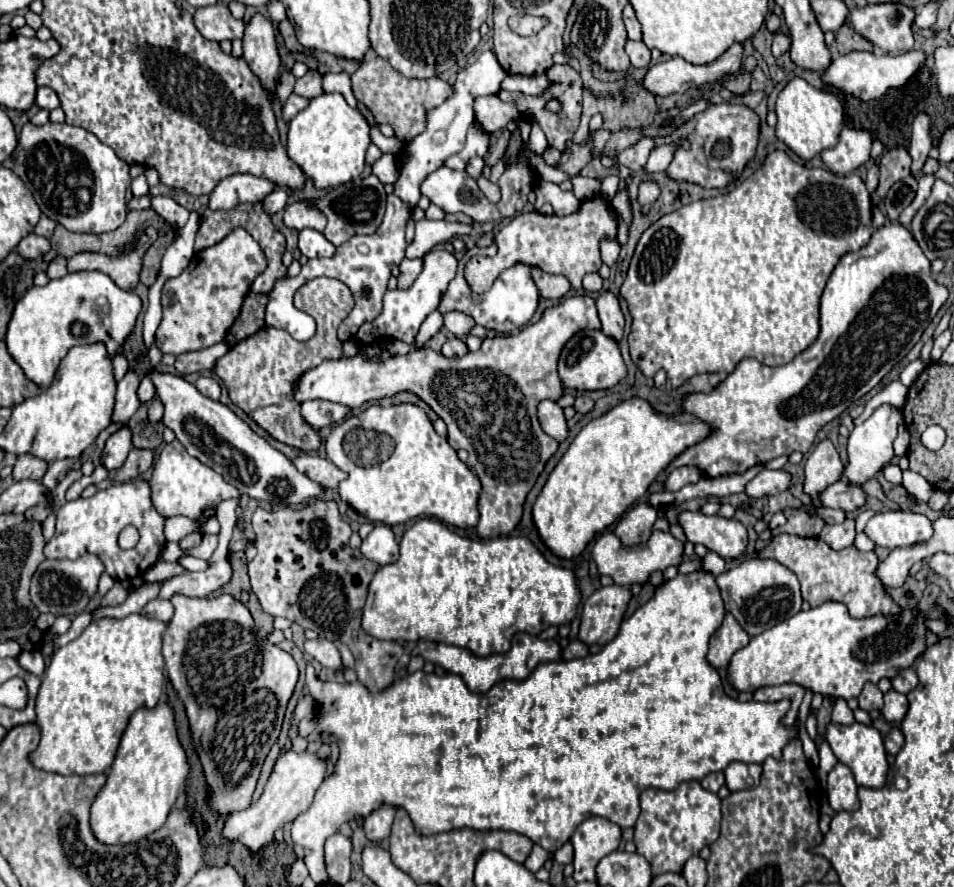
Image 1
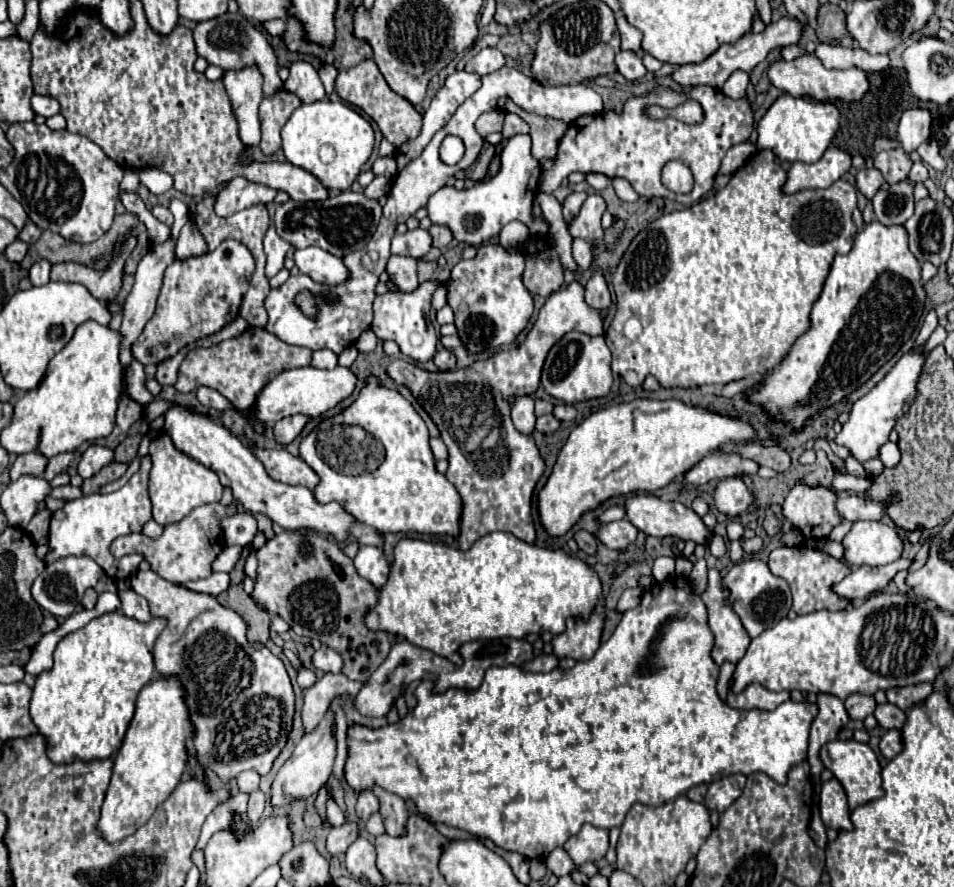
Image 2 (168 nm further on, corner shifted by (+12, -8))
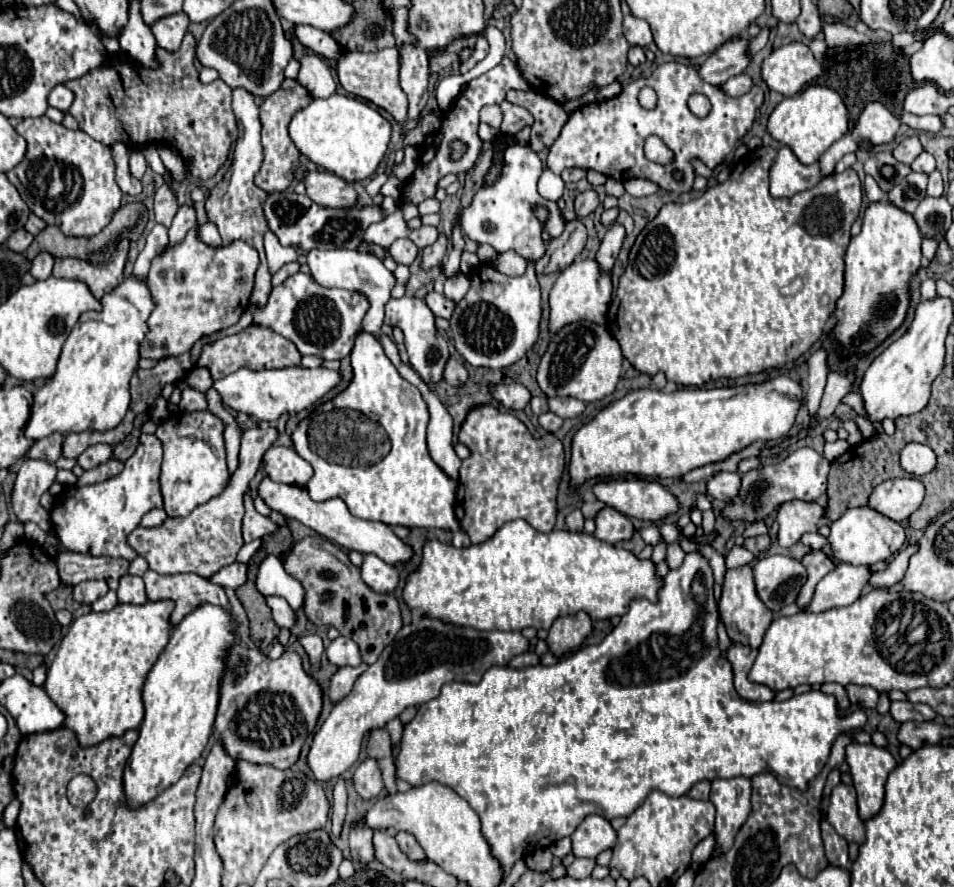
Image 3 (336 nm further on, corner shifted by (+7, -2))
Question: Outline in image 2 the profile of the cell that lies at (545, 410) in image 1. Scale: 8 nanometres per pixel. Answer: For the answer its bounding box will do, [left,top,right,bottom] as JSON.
[512,396,536,434]

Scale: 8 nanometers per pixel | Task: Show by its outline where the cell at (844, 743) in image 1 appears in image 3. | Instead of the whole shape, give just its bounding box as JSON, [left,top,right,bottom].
[845,742,897,820]

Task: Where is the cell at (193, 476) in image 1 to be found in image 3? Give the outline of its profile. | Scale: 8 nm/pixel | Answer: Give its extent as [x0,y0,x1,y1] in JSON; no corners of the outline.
[155,412,229,516]

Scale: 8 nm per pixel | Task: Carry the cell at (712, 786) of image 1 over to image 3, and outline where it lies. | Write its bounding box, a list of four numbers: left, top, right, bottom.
[687,780,711,800]

